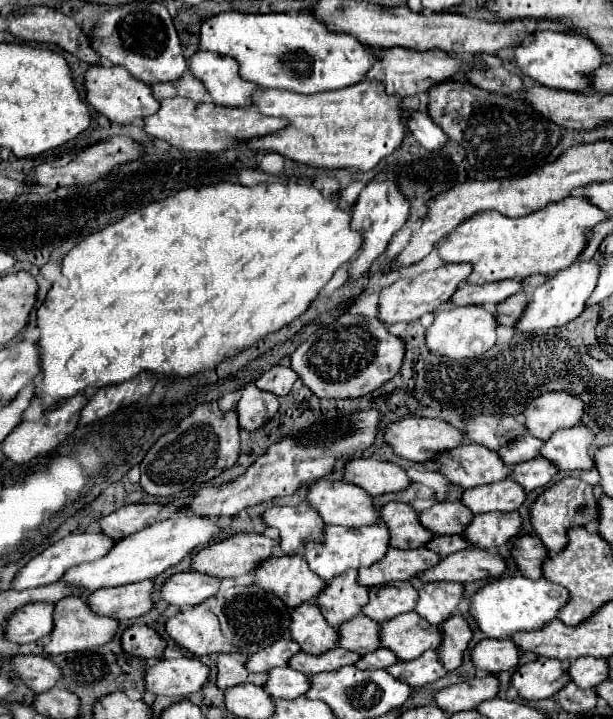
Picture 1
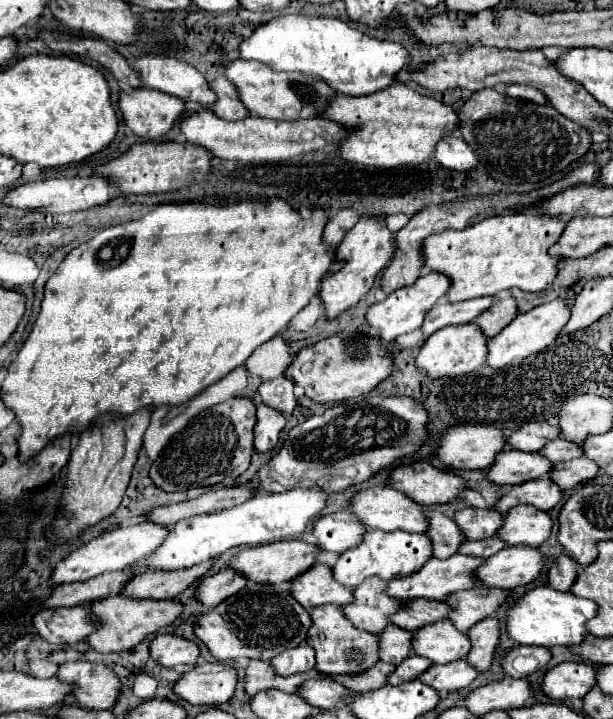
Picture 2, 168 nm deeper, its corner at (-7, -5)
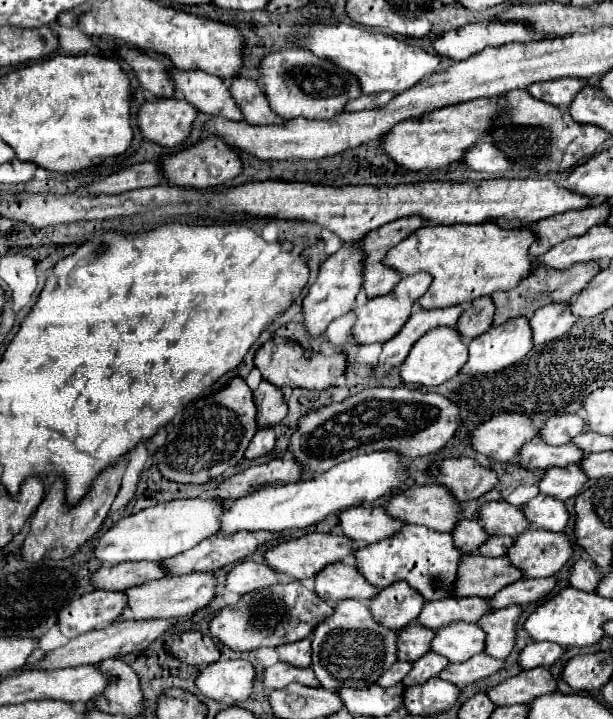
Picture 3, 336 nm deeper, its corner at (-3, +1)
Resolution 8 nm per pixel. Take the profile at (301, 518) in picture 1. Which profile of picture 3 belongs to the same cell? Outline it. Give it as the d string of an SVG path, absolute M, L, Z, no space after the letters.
M352 506L348 510L340 512L338 526L342 534L350 540L360 544L372 544L380 538L392 536L396 530L400 530L400 520L388 518L384 514L382 506Z

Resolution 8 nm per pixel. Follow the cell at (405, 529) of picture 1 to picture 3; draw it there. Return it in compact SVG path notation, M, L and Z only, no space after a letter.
M460 520L452 530L454 546L460 548L464 554L474 554L476 546L488 538L484 528L476 520Z

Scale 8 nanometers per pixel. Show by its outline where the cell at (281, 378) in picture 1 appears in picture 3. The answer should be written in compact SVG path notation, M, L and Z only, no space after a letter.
M262 380L260 386L254 390L254 404L258 408L258 428L276 426L288 414L288 404L282 390L274 384L268 384L268 380Z

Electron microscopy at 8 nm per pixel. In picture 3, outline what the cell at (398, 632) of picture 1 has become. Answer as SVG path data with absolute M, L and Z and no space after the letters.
M468 622L446 624L434 630L432 650L446 656L450 662L464 662L484 650L484 632Z

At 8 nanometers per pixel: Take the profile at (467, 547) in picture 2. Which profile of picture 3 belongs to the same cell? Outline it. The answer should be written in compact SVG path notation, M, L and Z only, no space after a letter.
M490 536L484 544L480 544L478 552L482 556L504 556L508 546L514 542L514 538L504 538L504 536Z

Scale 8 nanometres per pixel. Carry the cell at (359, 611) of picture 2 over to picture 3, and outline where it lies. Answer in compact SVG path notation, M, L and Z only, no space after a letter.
M394 582L376 594L376 598L368 602L368 608L376 622L390 630L400 630L418 618L422 604L424 598L406 582Z

